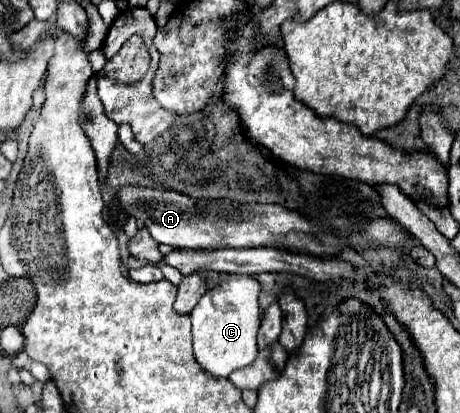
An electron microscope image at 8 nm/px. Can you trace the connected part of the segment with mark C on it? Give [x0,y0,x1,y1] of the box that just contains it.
[190,274,260,378]

